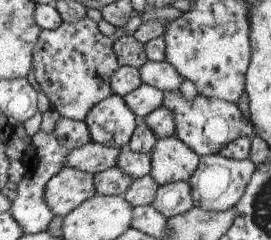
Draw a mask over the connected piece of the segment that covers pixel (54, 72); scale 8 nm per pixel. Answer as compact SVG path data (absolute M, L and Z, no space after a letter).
M87 16L77 22L62 22L53 30L43 29L35 43L33 56L32 66L34 67L33 72L36 74L35 78L49 99L51 106L59 112L61 117L84 121L91 108L113 93L110 87L110 78L120 67L114 51L114 42L110 37L103 35L97 29L97 23Z

